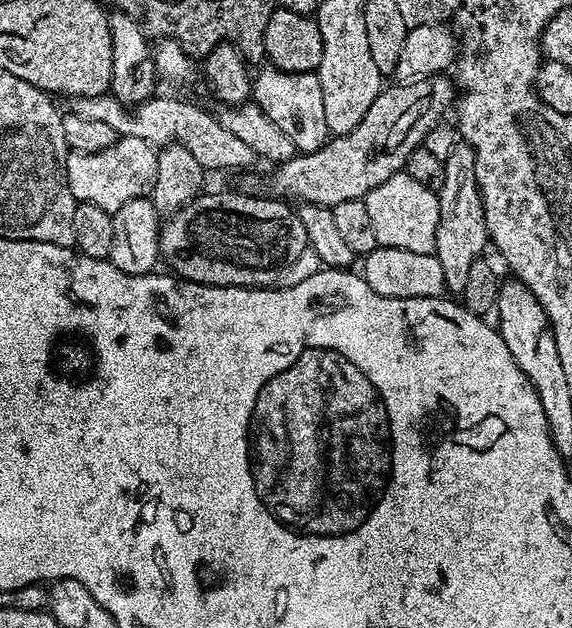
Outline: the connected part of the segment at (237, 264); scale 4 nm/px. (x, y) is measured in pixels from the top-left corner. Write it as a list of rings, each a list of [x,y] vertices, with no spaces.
[[[247,192],[208,193],[201,193],[199,198],[171,215],[160,227],[160,257],[165,263],[168,261],[167,269],[173,275],[203,286],[268,288],[275,283],[278,272],[282,272],[282,268],[286,268],[286,264],[290,264],[298,252],[309,246],[306,228],[302,228],[297,211],[291,210],[287,201]]]

